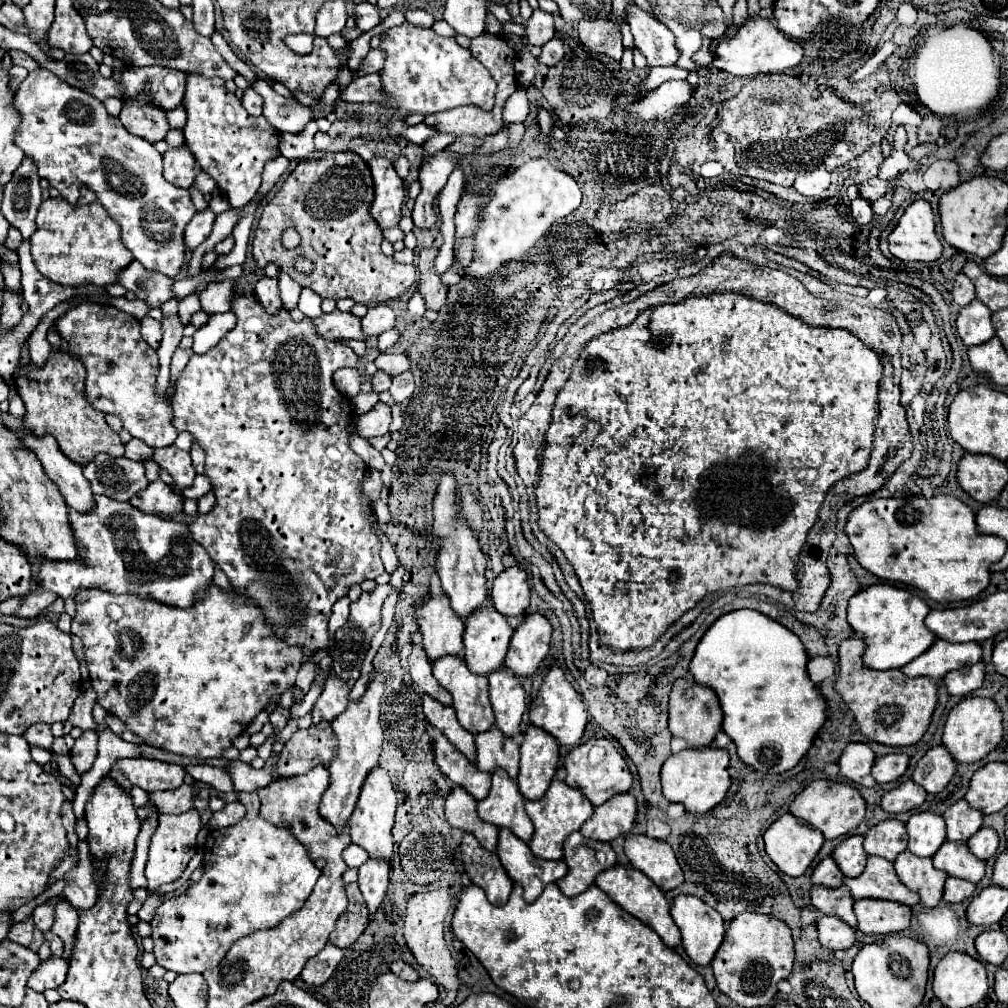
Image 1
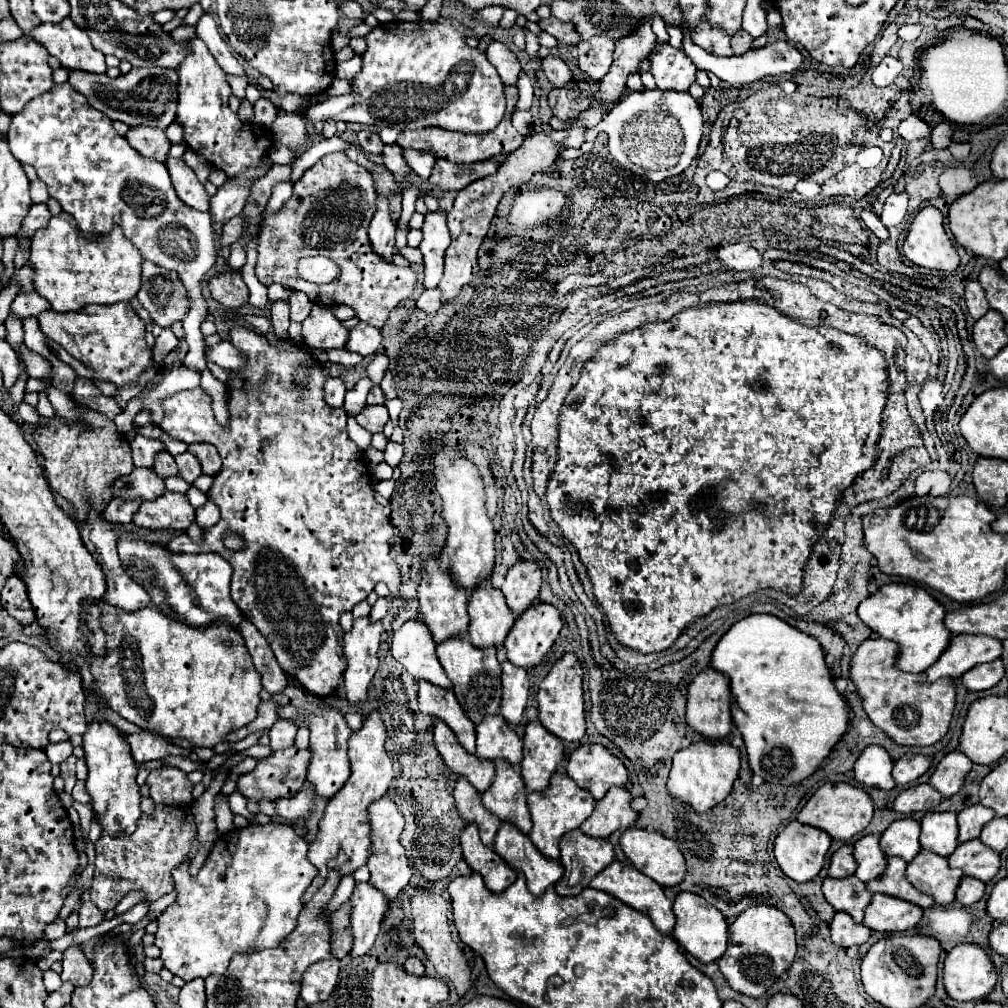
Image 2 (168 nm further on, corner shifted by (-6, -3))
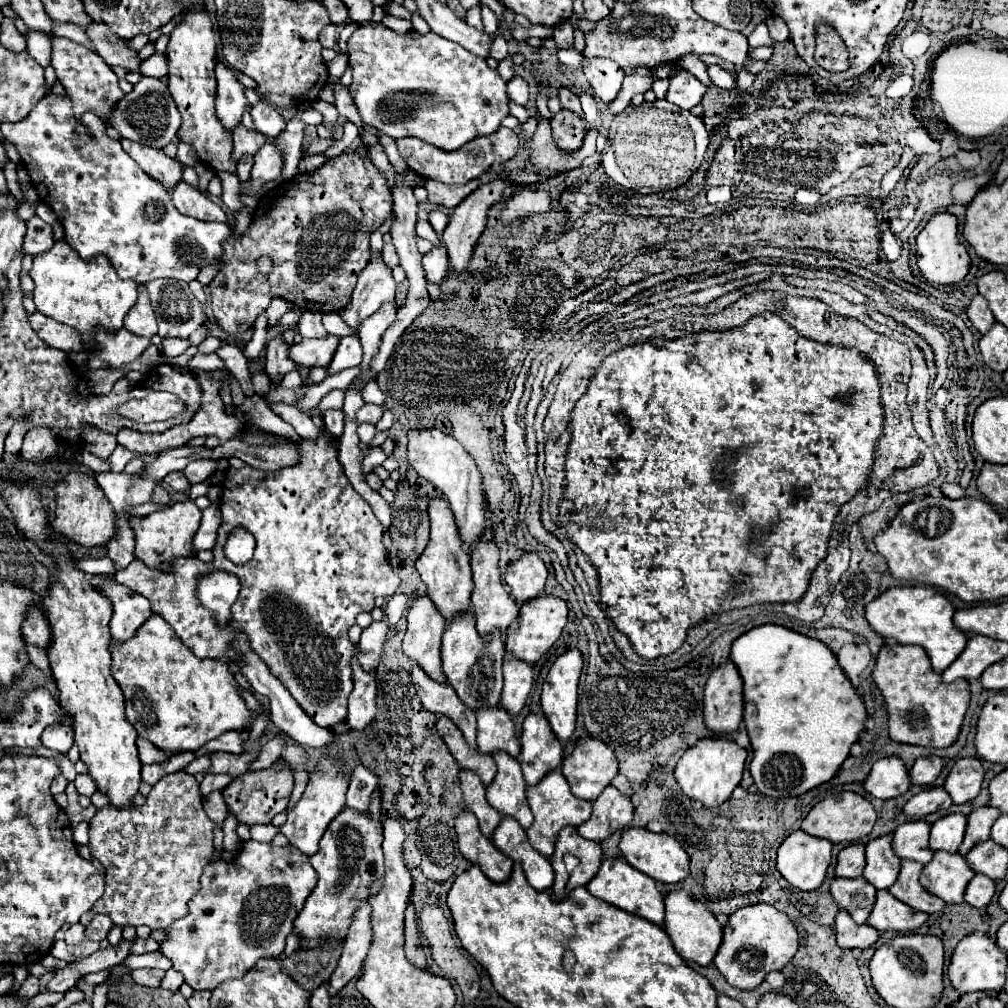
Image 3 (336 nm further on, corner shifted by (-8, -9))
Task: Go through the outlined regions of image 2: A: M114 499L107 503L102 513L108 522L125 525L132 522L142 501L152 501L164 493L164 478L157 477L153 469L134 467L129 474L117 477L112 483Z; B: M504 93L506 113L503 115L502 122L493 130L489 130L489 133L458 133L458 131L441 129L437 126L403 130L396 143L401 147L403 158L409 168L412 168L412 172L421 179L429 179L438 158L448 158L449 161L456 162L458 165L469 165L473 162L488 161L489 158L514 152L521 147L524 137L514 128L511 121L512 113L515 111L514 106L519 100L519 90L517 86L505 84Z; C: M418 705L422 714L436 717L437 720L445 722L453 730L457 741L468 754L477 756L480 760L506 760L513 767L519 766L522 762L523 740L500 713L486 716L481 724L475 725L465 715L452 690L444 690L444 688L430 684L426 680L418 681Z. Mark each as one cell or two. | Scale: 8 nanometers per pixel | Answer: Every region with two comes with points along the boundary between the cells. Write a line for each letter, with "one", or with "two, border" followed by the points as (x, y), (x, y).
A: two, border (114, 498), (139, 498), (142, 500)
B: two, border (402, 149), (428, 150), (438, 157)
C: two, border (476, 725), (475, 740), (474, 755)

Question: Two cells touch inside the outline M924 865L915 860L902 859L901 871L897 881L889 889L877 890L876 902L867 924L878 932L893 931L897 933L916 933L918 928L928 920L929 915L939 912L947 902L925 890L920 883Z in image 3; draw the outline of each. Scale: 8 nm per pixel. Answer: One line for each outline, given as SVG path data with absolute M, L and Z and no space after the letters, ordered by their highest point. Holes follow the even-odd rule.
M902 859L901 871L899 871L897 881L890 886L888 892L895 896L896 900L914 908L915 911L930 915L943 909L947 902L923 888L920 883L923 868L924 865L920 862Z
M882 889L877 890L876 902L867 924L880 933L888 930L897 933L916 933L928 918L927 913L915 911L914 908L896 900L888 889Z

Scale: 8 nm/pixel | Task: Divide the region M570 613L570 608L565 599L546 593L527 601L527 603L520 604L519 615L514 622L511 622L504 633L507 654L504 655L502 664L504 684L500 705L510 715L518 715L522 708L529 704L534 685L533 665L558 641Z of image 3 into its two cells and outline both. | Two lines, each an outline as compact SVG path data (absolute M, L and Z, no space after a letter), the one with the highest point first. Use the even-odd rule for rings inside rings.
M546 593L520 604L519 615L504 633L506 653L524 663L534 665L558 641L570 613L565 599Z
M506 654L502 664L502 674L504 684L500 705L510 715L518 715L530 702L530 694L534 685L533 665Z

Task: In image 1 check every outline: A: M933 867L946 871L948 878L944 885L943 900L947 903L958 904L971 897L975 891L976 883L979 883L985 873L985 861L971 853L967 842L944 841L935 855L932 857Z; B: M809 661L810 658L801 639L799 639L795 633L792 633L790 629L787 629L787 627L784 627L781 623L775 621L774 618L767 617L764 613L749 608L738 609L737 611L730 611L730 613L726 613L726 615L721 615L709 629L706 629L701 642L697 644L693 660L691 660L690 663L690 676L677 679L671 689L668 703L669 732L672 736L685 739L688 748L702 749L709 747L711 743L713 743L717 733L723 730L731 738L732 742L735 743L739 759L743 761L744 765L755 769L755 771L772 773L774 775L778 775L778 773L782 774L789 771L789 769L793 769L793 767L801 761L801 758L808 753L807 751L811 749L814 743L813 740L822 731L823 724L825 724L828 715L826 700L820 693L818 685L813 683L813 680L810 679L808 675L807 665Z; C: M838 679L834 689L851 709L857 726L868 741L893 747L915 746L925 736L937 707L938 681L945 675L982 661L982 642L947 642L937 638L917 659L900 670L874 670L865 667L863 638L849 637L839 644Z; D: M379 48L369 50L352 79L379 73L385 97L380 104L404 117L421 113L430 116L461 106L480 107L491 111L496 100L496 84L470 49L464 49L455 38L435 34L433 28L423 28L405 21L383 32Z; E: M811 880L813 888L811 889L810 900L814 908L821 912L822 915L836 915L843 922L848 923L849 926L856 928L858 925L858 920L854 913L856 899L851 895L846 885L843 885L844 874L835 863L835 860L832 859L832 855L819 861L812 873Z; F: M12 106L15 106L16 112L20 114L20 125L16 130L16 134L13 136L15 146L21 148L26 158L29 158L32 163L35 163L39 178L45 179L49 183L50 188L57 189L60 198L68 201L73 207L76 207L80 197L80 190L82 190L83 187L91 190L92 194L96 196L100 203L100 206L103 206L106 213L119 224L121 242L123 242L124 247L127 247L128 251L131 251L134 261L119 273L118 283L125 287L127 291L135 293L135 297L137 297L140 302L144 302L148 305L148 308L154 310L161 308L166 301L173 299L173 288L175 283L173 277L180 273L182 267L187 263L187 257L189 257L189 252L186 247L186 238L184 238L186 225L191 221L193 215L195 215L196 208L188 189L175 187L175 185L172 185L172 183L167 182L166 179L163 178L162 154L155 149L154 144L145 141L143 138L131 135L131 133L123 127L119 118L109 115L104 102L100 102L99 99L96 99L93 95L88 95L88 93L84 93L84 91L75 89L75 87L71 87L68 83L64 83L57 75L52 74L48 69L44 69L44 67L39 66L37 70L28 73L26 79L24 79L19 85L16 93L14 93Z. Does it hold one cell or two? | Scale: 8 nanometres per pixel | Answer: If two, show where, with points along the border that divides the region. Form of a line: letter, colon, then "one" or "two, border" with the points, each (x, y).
A: two, border (948, 876), (964, 877), (975, 883)
B: two, border (690, 675), (695, 681), (708, 686), (718, 698), (721, 709), (722, 729)
C: two, border (899, 670), (902, 670), (908, 676), (929, 676), (937, 681)
D: two, border (377, 48), (384, 54), (384, 61), (378, 72)
E: two, border (842, 884), (835, 887), (823, 884), (813, 885)
F: two, border (134, 260), (138, 260), (149, 269), (158, 270), (172, 277)

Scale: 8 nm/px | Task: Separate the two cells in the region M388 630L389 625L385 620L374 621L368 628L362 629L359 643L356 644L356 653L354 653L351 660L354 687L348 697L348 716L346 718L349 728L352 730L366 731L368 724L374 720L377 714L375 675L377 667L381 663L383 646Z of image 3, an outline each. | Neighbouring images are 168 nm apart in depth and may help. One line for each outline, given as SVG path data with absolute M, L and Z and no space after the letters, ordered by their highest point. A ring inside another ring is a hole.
M385 620L374 621L368 628L362 629L362 634L359 643L356 644L357 661L365 671L374 672L377 670L383 652L385 637L388 634L389 625Z
M357 653L352 656L351 669L354 687L348 697L346 722L352 730L366 731L377 714L376 671L365 671L357 661Z

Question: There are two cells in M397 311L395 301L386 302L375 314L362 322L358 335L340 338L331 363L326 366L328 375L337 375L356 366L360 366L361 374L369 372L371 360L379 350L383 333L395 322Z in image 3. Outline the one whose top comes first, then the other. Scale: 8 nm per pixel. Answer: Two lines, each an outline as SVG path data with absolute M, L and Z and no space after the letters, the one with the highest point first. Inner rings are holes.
M395 301L386 302L358 328L359 341L364 352L360 365L361 374L369 372L371 360L379 350L383 333L395 322L397 311L398 306Z
M352 334L340 338L339 345L335 349L335 355L333 355L331 363L326 366L328 375L337 375L343 370L360 366L363 353L358 335Z

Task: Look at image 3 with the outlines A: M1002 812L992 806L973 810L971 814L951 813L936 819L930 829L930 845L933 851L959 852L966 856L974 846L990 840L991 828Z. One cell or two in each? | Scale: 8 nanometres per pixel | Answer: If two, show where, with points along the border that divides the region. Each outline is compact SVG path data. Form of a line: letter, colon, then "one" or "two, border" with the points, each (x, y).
A: two, border (968, 815), (963, 839), (958, 851)

